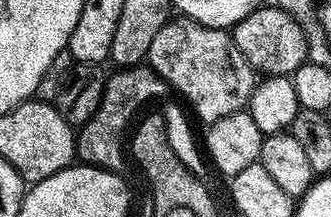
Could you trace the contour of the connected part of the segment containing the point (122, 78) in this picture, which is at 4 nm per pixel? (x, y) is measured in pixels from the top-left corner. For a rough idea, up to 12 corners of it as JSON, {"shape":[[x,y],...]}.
{"shape":[[148,66],[105,81],[95,114],[80,125],[78,161],[120,173],[126,136],[148,100],[170,95]]}

